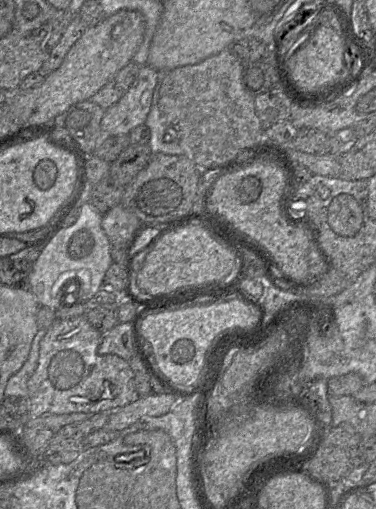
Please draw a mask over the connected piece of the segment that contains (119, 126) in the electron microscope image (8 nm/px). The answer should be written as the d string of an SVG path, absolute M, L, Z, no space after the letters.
M141 65L134 83L127 92L111 107L105 110L101 121L103 136L129 134L135 127L145 123L152 106L152 96L157 85L158 72L152 66Z

